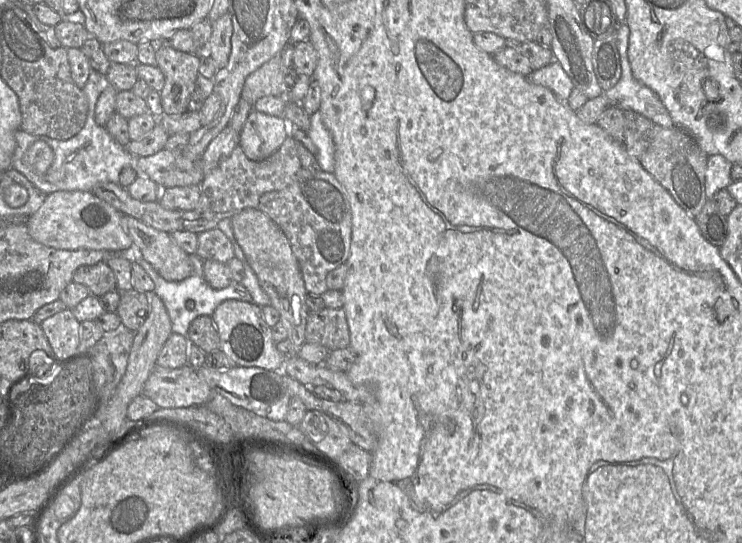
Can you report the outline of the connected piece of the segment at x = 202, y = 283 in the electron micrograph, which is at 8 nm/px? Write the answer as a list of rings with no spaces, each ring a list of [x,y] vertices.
[[[132,251],[131,260],[136,261],[154,282],[154,294],[156,294],[165,305],[171,321],[173,333],[187,336],[191,322],[199,316],[212,316],[216,307],[226,300],[240,300],[254,303],[248,290],[242,283],[232,282],[227,288],[216,290],[212,288],[204,278],[204,260],[196,254],[190,254],[189,259],[193,266],[193,274],[187,279],[179,282],[169,282],[162,278],[156,270],[139,253]]]

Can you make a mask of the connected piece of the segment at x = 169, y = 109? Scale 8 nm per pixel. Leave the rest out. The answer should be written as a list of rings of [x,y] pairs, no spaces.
[[[156,45],[156,60],[165,77],[164,87],[159,92],[164,115],[181,115],[191,109],[191,94],[197,86],[201,56]]]

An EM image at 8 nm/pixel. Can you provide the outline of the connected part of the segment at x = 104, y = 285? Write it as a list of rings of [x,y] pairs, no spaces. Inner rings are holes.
[[[105,261],[77,268],[73,273],[72,282],[87,287],[90,295],[99,298],[117,290],[115,274]]]

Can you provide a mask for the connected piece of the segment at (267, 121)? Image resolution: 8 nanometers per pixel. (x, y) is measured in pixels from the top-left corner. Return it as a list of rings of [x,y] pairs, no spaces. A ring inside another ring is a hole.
[[[253,109],[240,132],[239,145],[252,161],[273,155],[289,136],[289,124],[283,116],[275,117]]]

